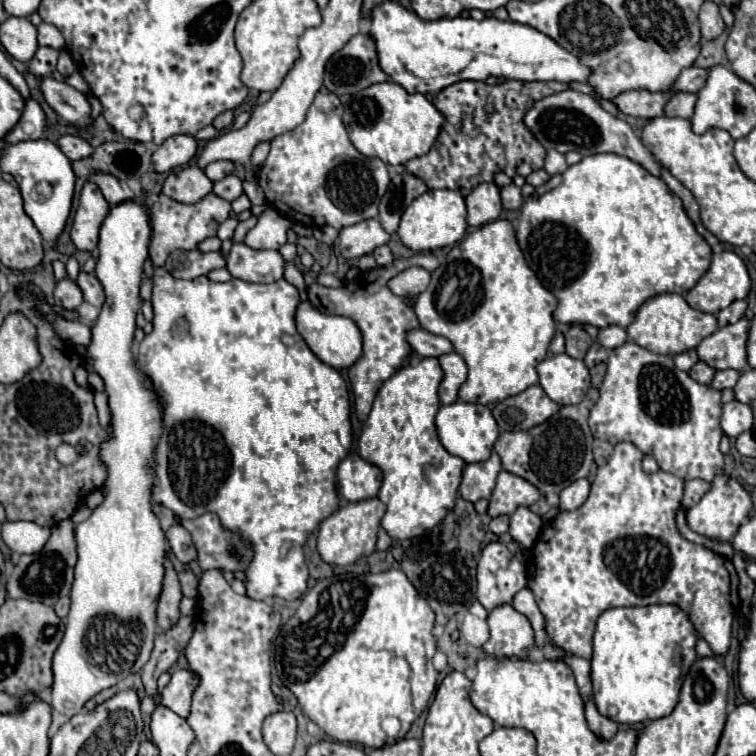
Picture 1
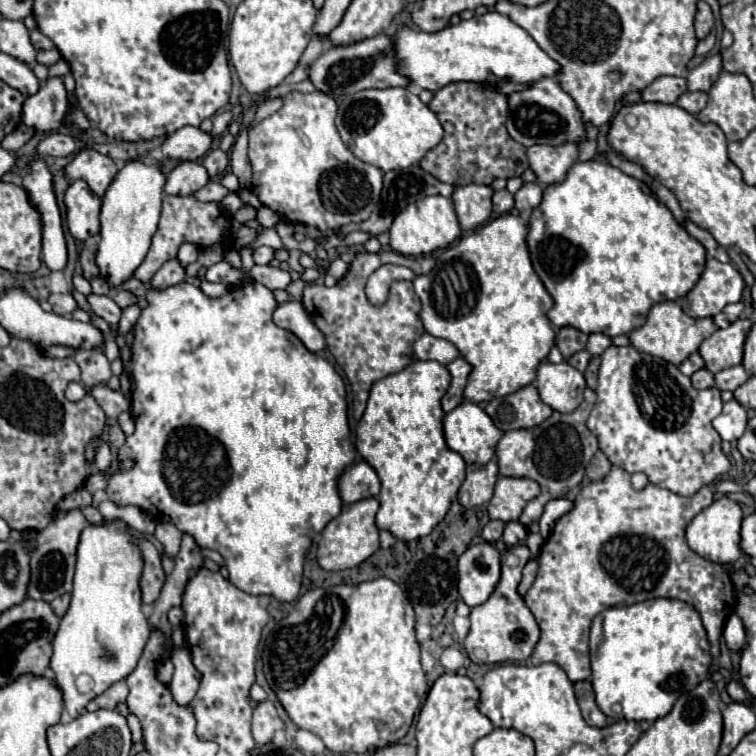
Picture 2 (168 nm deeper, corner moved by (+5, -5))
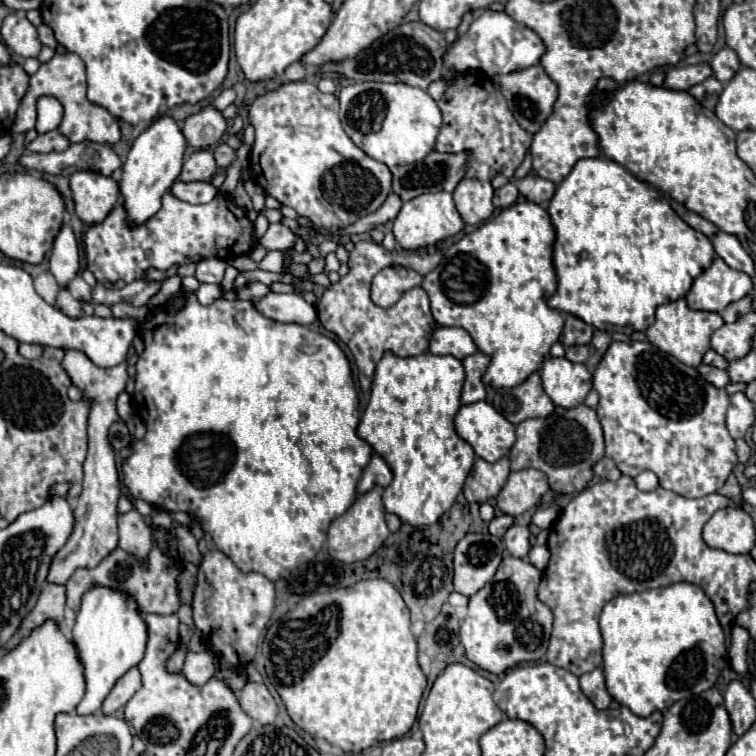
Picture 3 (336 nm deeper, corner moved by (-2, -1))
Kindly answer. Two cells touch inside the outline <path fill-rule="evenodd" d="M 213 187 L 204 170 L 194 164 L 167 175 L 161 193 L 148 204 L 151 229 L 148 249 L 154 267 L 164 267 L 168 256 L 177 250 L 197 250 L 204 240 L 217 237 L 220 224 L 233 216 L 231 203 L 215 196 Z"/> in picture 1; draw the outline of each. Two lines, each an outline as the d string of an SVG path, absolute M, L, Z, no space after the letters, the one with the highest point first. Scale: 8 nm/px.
M194 164L180 171L171 171L165 178L161 193L179 204L198 204L212 193L212 183L206 173Z
M160 193L151 204L148 204L148 213L151 229L148 249L154 267L164 267L168 256L177 250L197 250L204 240L217 237L220 224L233 216L231 203L213 193L202 198L198 204L179 204Z

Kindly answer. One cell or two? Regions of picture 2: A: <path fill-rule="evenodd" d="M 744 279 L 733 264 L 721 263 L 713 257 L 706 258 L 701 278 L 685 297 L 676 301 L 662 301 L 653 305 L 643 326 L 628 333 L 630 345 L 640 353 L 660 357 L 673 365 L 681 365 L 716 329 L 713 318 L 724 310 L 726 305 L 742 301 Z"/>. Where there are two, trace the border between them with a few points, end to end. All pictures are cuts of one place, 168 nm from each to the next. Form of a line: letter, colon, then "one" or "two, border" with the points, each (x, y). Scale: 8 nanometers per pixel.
A: two, border (678, 302), (680, 308), (690, 316), (711, 318)

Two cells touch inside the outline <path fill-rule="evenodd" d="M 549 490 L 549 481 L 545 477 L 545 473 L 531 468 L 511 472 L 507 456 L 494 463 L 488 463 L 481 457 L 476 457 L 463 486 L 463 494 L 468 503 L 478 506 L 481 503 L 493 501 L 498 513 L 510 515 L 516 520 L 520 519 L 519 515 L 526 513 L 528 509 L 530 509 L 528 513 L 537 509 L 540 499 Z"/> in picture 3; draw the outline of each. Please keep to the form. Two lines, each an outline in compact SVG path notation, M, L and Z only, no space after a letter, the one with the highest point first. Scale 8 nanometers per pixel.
M507 456L494 463L476 457L463 486L463 494L468 503L478 506L481 503L494 501L507 483L510 472Z
M521 469L510 472L507 483L494 498L493 504L498 513L510 515L516 520L519 515L534 511L539 507L540 499L550 490L545 473L538 469Z

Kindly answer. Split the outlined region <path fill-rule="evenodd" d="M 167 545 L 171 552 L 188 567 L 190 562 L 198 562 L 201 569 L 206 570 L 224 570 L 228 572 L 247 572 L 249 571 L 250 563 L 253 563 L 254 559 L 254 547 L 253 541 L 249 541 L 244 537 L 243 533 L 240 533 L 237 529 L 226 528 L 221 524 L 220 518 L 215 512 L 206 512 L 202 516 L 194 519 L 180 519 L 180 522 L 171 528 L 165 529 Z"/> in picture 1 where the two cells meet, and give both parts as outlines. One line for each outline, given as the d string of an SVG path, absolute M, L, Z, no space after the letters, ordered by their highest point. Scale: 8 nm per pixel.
M206 512L198 518L180 519L179 524L184 526L193 537L198 552L197 562L202 570L227 570L233 573L249 571L250 563L253 563L254 559L253 541L249 541L239 530L229 529L222 525L217 513Z
M178 523L171 528L165 529L165 534L169 549L182 564L188 567L190 562L198 560L198 552L195 548L193 537L184 526Z

